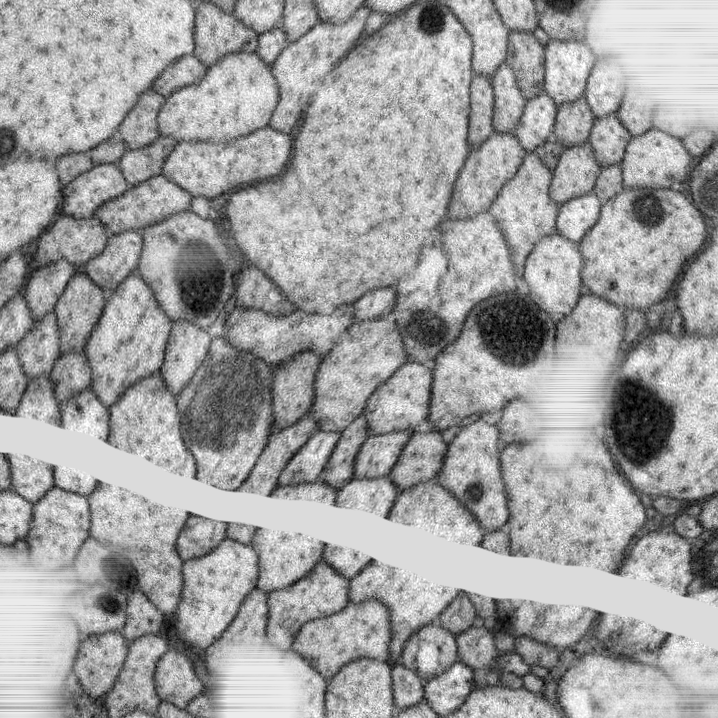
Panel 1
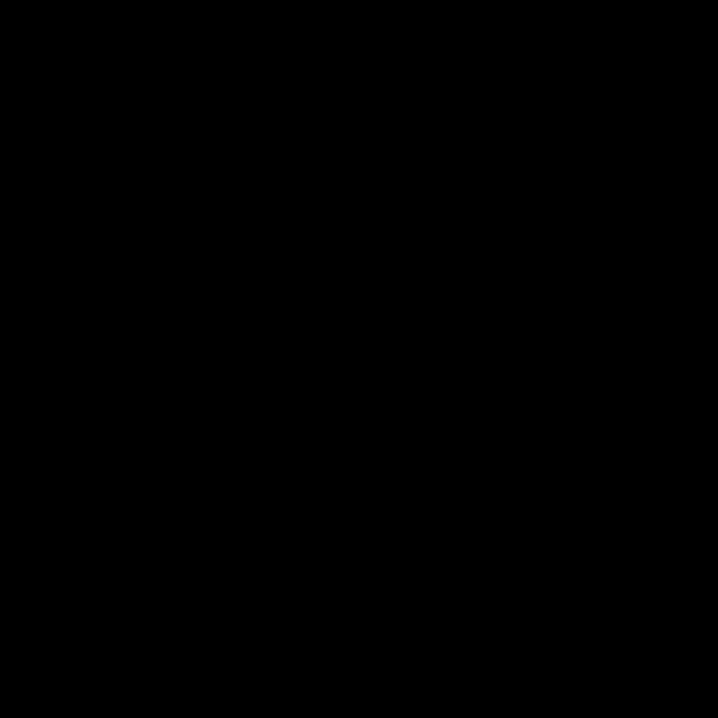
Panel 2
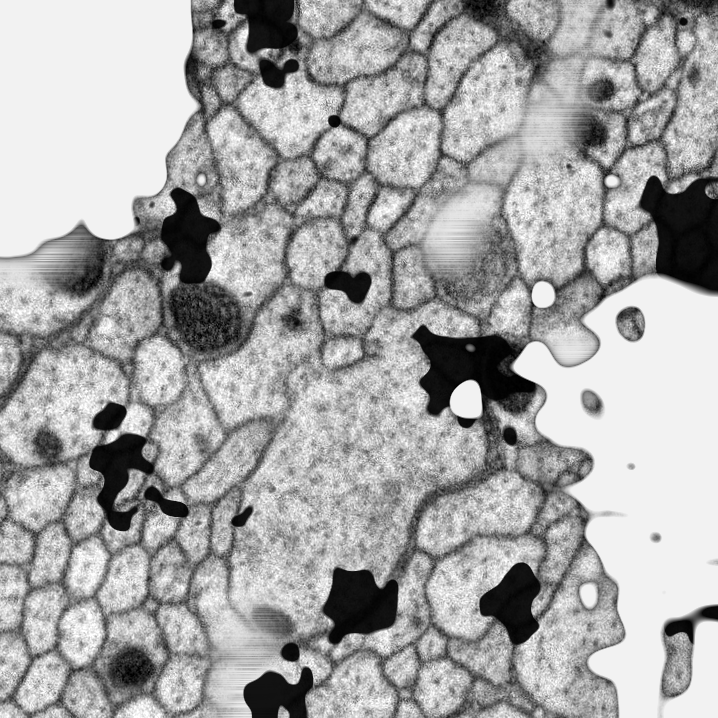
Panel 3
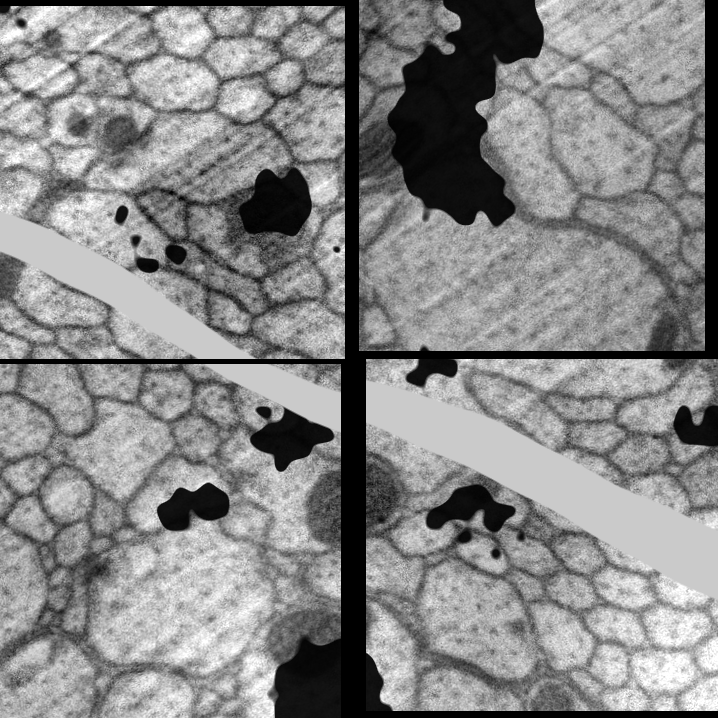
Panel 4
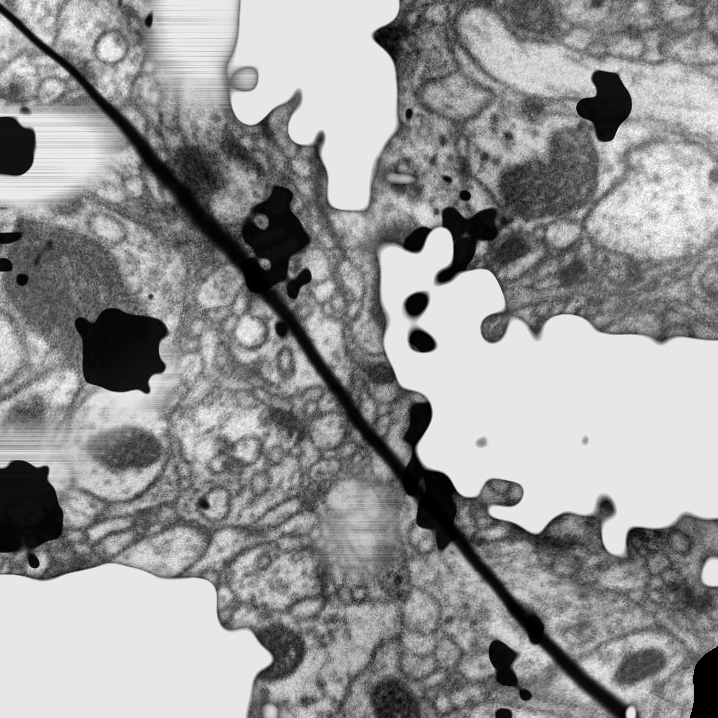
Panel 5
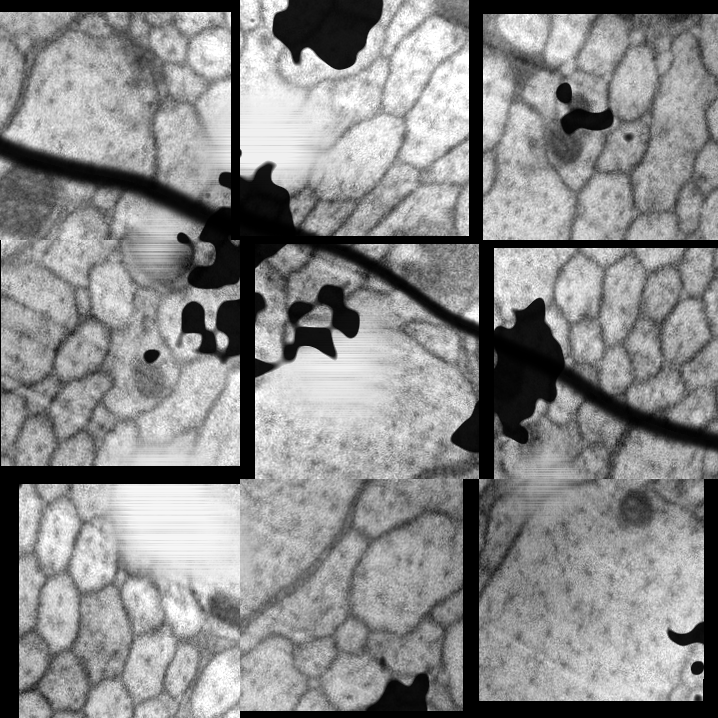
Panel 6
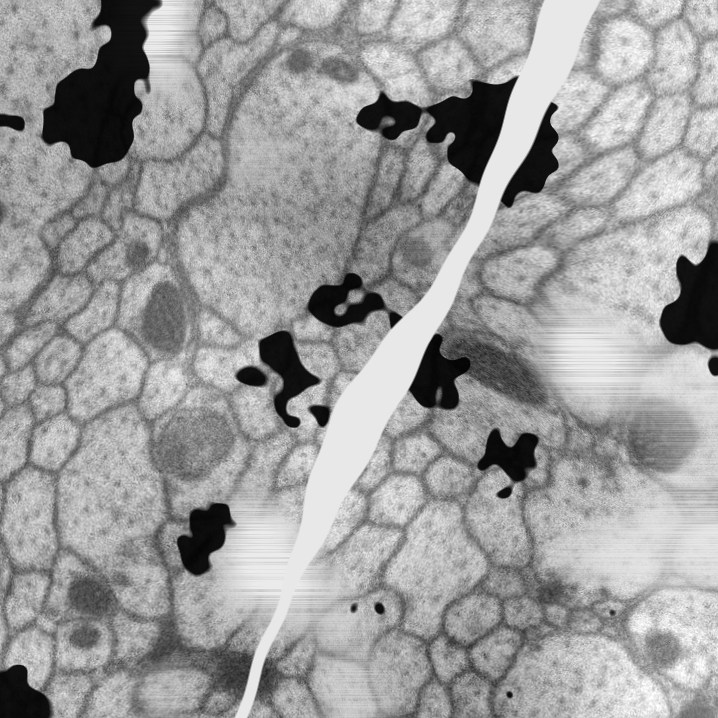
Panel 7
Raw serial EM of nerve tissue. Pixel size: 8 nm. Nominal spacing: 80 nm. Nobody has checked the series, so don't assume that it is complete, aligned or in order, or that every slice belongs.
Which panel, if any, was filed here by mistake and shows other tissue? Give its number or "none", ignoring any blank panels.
5

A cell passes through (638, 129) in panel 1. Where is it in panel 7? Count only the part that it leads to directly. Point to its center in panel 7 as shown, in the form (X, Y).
(662, 131)

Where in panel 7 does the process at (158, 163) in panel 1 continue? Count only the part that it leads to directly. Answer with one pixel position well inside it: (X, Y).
(122, 197)

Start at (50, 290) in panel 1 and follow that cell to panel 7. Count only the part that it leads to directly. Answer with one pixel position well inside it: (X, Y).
(25, 345)

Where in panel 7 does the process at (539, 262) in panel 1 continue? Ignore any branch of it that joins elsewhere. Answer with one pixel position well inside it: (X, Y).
(505, 319)

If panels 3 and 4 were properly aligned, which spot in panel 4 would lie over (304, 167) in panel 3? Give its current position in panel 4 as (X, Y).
(184, 428)

